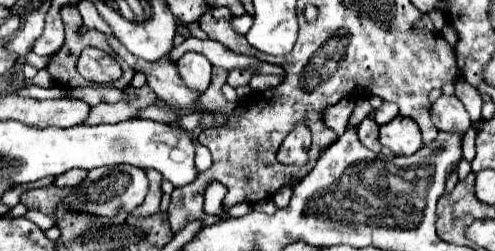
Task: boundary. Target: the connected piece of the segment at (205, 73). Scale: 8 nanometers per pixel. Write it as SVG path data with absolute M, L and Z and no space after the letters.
M186 52L178 62L178 74L180 78L184 80L184 84L202 94L208 90L210 86L210 68L212 64L202 56L202 54L196 54L196 52Z

